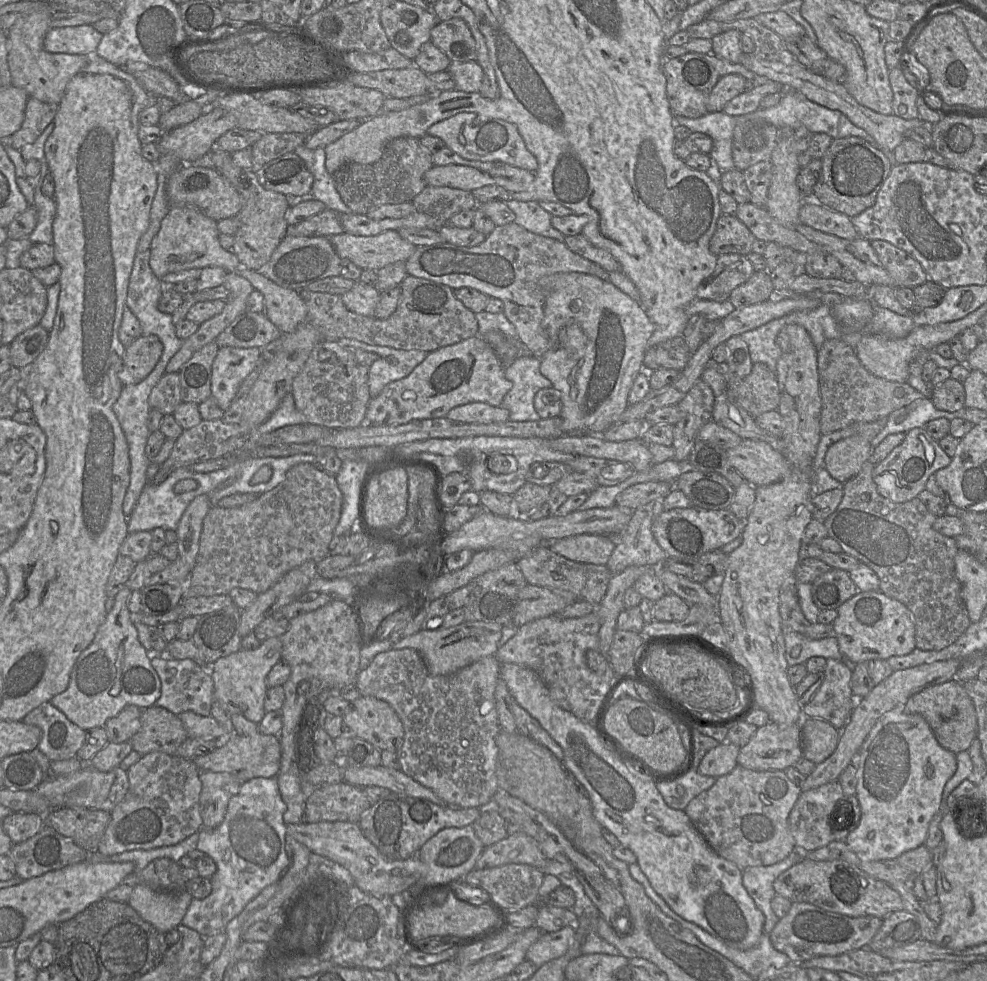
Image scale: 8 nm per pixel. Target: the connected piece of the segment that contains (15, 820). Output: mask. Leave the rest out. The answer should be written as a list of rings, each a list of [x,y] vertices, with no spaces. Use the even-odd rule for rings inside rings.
[[[13,812],[1,821],[13,844],[25,842],[47,826],[45,815],[36,813]]]

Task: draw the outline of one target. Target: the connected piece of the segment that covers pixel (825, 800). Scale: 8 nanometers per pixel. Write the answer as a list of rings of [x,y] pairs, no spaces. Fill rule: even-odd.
[[[838,781],[802,791],[789,815],[789,831],[796,850],[814,851],[835,840],[831,818],[837,803],[843,797]]]

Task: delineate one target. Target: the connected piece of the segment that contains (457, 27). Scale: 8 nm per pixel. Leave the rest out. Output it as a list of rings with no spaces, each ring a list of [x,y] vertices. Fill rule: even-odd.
[[[461,18],[439,21],[431,30],[431,42],[442,50],[451,62],[476,61],[476,41]]]

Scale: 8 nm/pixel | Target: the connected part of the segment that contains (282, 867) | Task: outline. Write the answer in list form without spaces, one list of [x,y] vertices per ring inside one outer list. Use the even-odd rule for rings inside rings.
[[[256,777],[242,782],[237,794],[231,797],[222,823],[214,829],[202,827],[199,830],[197,849],[211,857],[216,863],[217,870],[211,877],[211,893],[203,899],[192,898],[191,903],[182,919],[182,923],[196,930],[203,937],[224,932],[227,924],[246,905],[252,901],[267,886],[277,882],[289,866],[285,851],[287,834],[283,815],[287,809],[281,798],[276,777]]]

